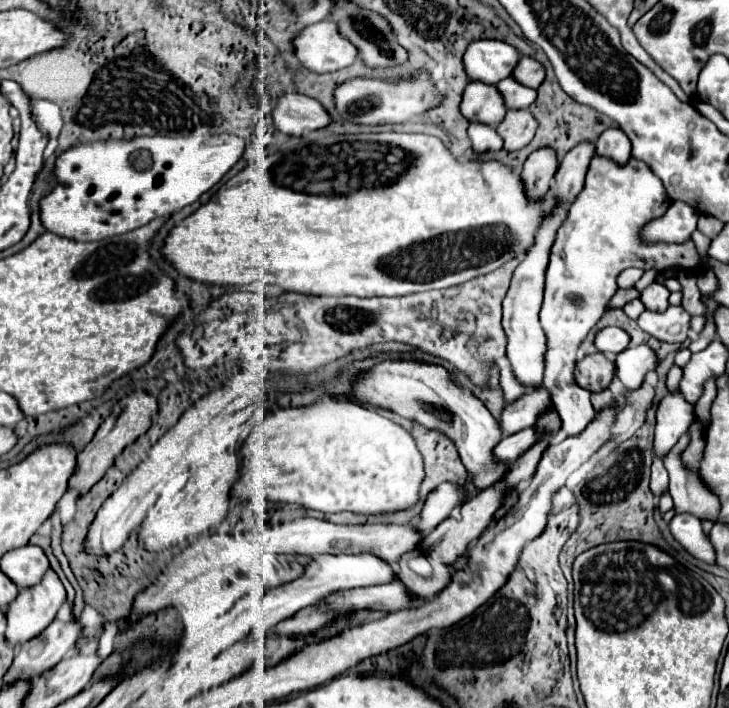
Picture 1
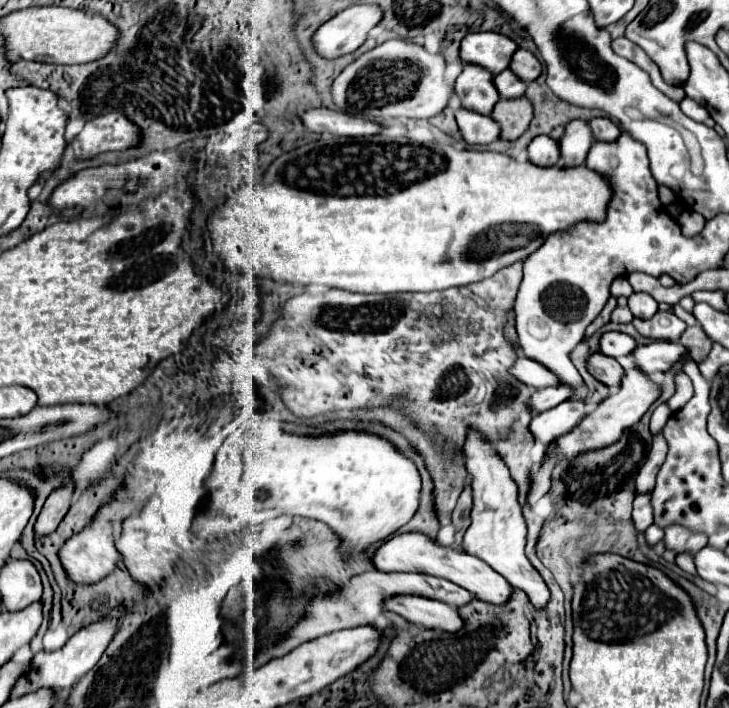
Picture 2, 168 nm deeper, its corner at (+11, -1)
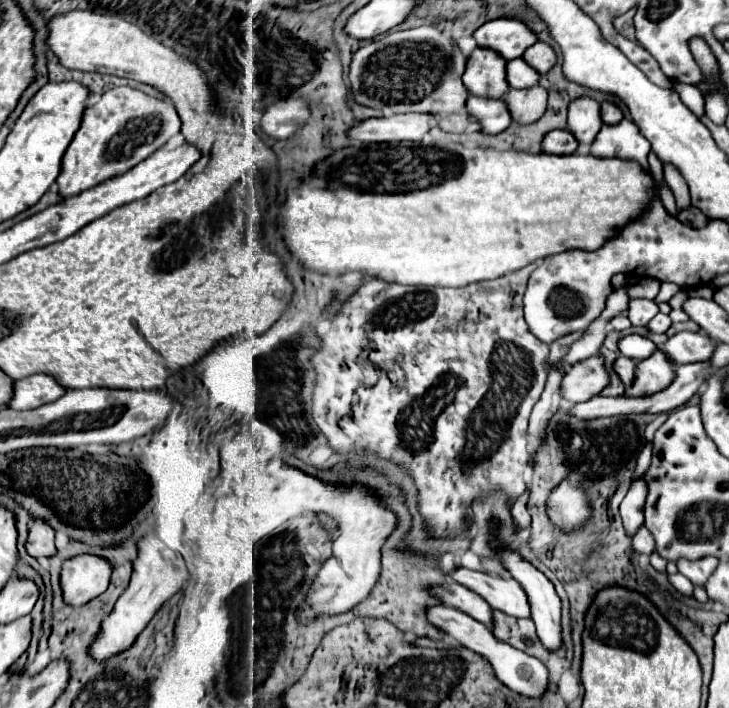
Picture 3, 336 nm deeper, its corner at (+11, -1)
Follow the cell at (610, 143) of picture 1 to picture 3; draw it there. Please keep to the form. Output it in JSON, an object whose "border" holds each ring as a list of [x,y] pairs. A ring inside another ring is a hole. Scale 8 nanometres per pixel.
{"border":[[[604,101],[602,103],[602,121],[606,125],[616,125],[616,123],[620,123],[620,119],[622,119],[622,111],[614,103]]]}

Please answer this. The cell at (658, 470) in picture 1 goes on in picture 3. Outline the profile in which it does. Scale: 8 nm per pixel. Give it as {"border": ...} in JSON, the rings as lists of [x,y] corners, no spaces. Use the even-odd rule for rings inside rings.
{"border":[[[640,527],[640,529],[642,529],[642,531],[636,533],[634,539],[632,539],[634,551],[640,553],[640,555],[652,555],[652,553],[656,551],[656,543],[654,543],[652,535],[648,533],[648,529],[644,529],[644,527]]]}

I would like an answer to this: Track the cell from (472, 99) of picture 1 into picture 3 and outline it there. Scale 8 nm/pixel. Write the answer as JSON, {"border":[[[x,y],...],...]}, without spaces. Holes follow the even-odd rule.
{"border":[[[478,47],[468,57],[466,73],[462,81],[472,95],[502,99],[502,95],[508,93],[510,89],[504,67],[506,67],[506,59],[500,59],[496,51]]]}

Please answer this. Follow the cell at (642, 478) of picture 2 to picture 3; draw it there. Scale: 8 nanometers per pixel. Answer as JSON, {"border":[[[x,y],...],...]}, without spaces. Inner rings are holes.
{"border":[[[638,479],[632,483],[628,495],[620,505],[622,523],[628,537],[634,537],[636,531],[644,525],[644,499],[646,499],[646,483],[644,479]]]}

